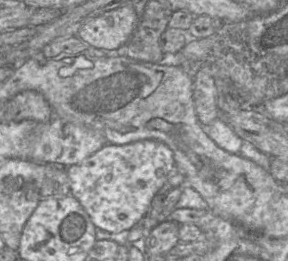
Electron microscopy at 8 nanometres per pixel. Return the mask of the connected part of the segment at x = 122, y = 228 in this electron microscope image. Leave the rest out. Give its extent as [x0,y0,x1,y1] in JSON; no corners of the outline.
[65,139,175,234]

